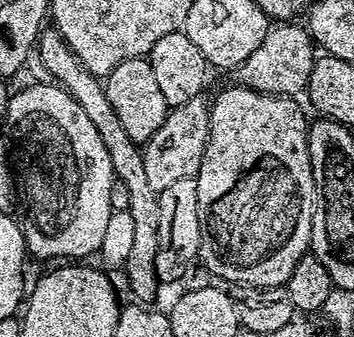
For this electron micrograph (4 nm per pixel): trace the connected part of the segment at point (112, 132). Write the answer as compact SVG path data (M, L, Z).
M48 27L40 34L38 42L38 57L44 64L44 69L49 73L51 80L65 89L70 96L78 99L82 111L94 123L98 130L98 136L102 138L102 144L106 152L110 154L110 163L115 180L126 183L126 191L130 191L130 203L126 210L126 216L132 220L132 242L128 245L128 254L124 257L124 273L128 276L128 289L133 293L135 300L140 303L152 303L156 292L162 288L162 282L156 273L156 256L158 255L158 211L160 210L160 194L150 182L146 180L146 163L144 162L144 151L126 135L114 107L110 107L110 99L106 99L103 80L95 77L70 51L66 39L55 27Z

